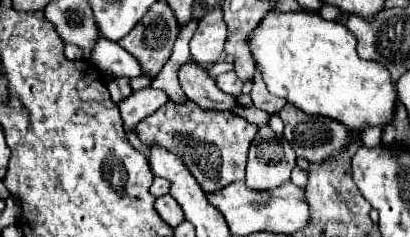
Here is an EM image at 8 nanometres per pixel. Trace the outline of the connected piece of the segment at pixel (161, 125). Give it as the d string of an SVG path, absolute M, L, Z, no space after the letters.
M186 100L184 104L168 102L166 106L144 118L136 128L136 134L148 148L162 146L168 152L180 154L202 190L214 192L232 182L244 180L246 154L254 136L258 134L258 128L232 112L202 110L192 100Z

